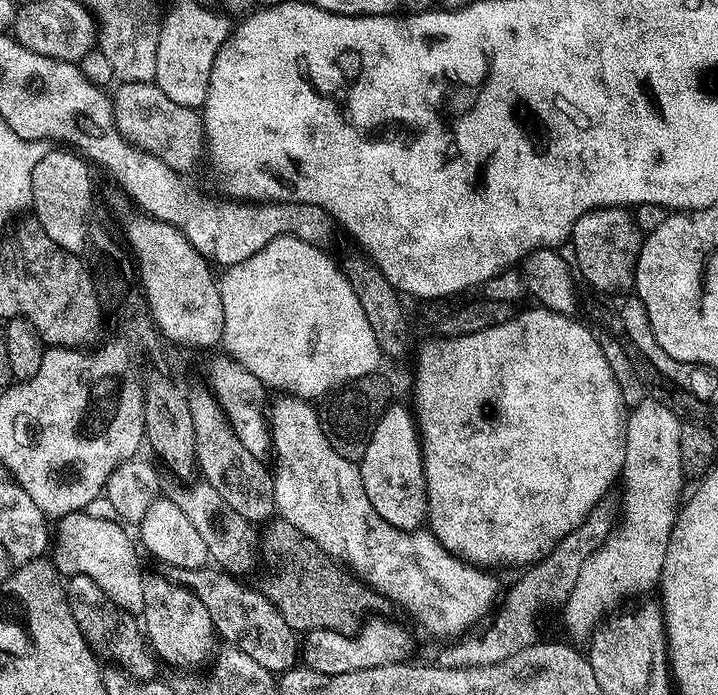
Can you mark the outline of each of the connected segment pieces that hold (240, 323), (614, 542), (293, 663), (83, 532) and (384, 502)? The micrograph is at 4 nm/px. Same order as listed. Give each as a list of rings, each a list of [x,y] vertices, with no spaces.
[[[279,236],[274,242],[266,242],[258,254],[250,254],[246,262],[223,269],[224,277],[218,280],[225,315],[223,351],[250,370],[261,384],[280,386],[287,393],[309,402],[318,401],[326,394],[327,387],[341,384],[348,376],[373,375],[382,361],[358,294],[354,294],[350,282],[346,282],[339,263],[331,260],[322,249],[296,236]]]
[[[652,399],[656,400],[644,400],[633,412],[631,409],[627,413],[622,473],[622,485],[625,486],[622,491],[624,528],[613,531],[602,547],[589,557],[568,599],[562,604],[564,620],[572,628],[591,629],[601,619],[604,607],[611,600],[659,583],[686,477],[680,449],[681,417],[676,417],[660,401],[663,399]]]
[[[215,566],[188,570],[183,576],[183,583],[193,589],[206,610],[210,610],[217,637],[223,643],[225,640],[225,645],[250,654],[258,666],[266,666],[269,674],[281,674],[297,667],[298,633],[286,626],[286,618],[282,618],[275,604],[256,593],[251,584]]]
[[[86,511],[59,517],[57,524],[50,556],[57,573],[64,578],[90,577],[120,608],[132,615],[141,615],[145,608],[146,578],[142,574],[138,554],[125,532],[127,529],[116,520],[96,518]]]
[[[396,402],[389,403],[378,426],[374,426],[374,434],[370,434],[370,442],[364,448],[358,467],[362,474],[362,486],[366,486],[366,498],[370,498],[370,506],[374,506],[374,510],[378,510],[378,514],[386,518],[390,526],[403,532],[415,532],[425,527],[428,519],[428,487],[424,473],[424,450],[420,443],[417,417],[411,407],[403,408]]]

